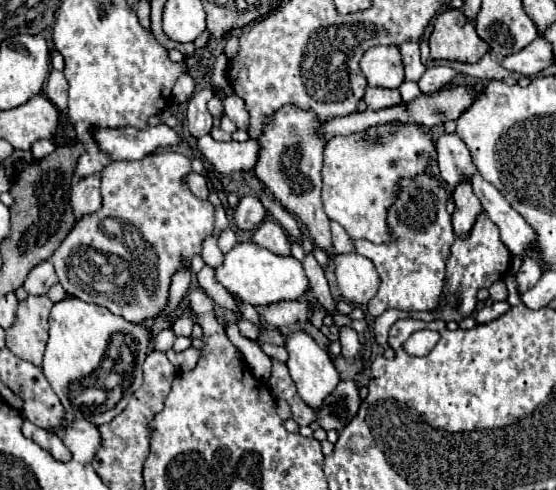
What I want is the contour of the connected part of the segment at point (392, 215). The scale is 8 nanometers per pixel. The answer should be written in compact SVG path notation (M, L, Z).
M423 173L411 181L401 181L401 193L397 203L389 209L389 225L393 227L395 241L389 245L375 245L371 241L351 241L347 231L331 221L331 239L335 253L361 253L375 263L381 285L377 295L369 301L367 311L377 317L391 307L403 311L433 311L439 303L439 295L445 281L445 261L449 247L455 239L451 217L445 209L445 189L429 173Z

